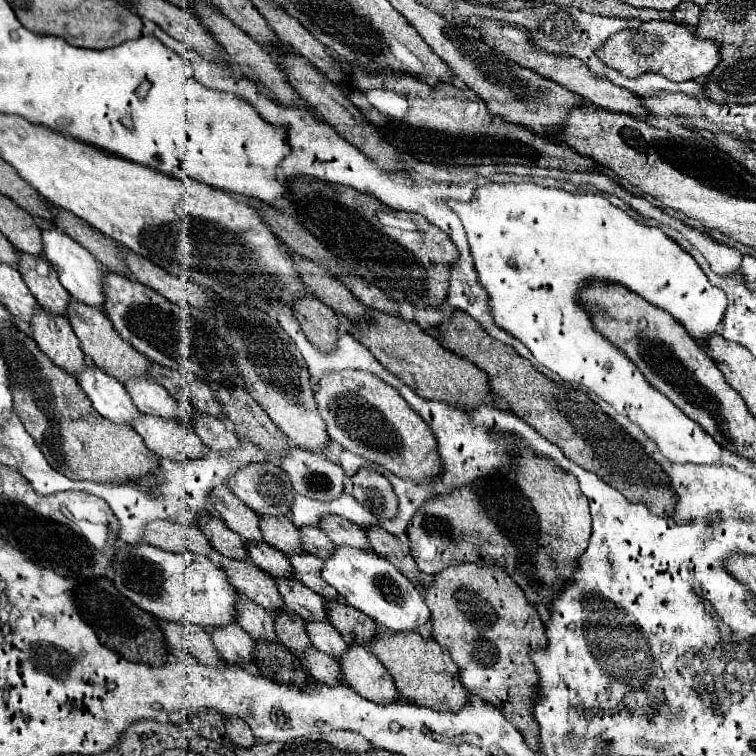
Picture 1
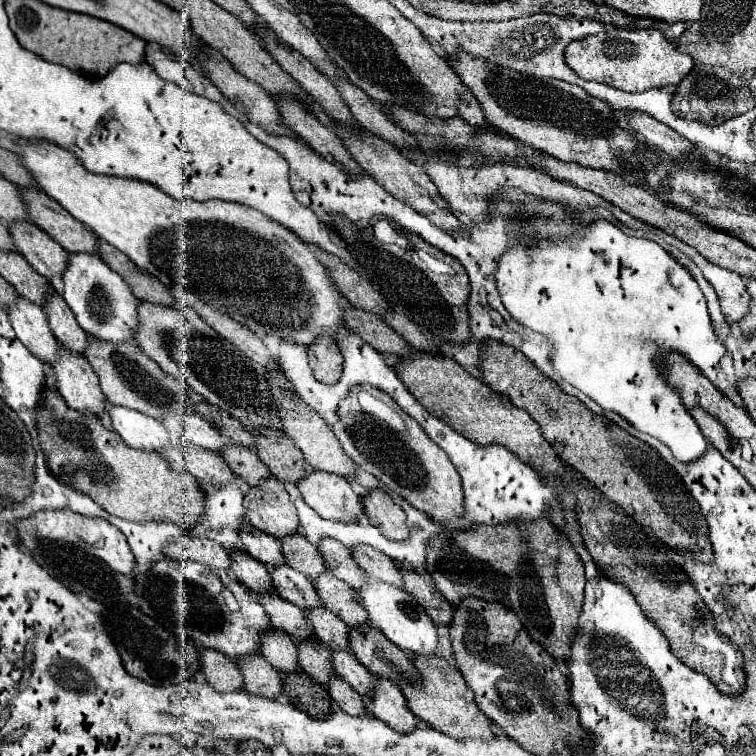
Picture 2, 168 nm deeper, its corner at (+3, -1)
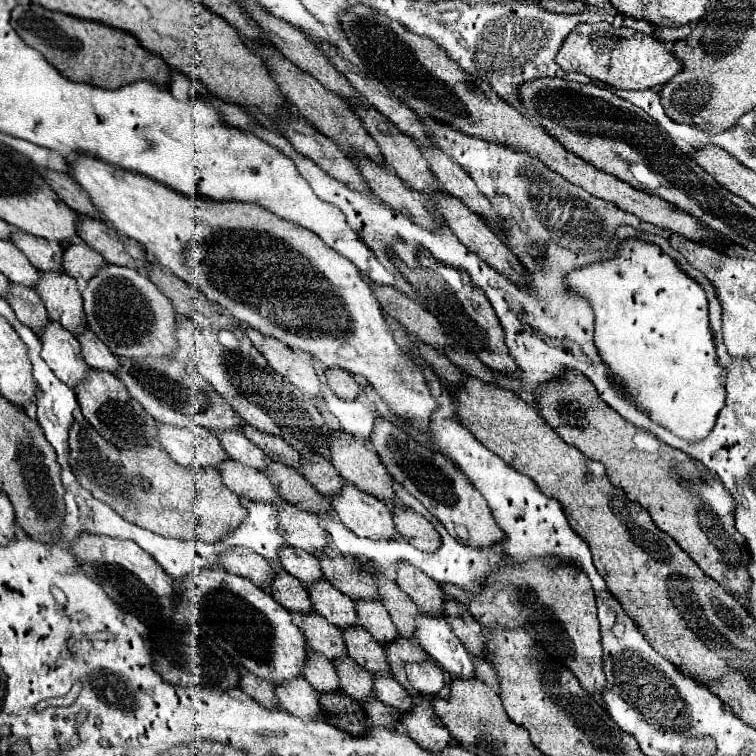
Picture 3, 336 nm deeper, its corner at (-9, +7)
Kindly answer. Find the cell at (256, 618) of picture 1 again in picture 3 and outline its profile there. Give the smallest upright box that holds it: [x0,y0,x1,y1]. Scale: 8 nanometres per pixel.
[304,653,340,693]

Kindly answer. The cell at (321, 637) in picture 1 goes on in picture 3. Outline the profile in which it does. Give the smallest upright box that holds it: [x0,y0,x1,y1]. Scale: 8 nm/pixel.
[374,675,414,713]

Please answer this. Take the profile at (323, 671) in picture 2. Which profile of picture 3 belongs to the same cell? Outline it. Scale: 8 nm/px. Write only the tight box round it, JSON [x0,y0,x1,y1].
[334,657,372,703]

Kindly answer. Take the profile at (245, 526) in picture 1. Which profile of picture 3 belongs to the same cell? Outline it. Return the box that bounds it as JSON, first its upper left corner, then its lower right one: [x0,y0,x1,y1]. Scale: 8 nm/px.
[280,547,324,587]

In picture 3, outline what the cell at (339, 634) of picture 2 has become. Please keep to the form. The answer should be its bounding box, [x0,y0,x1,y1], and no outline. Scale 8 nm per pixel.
[344,627,390,675]

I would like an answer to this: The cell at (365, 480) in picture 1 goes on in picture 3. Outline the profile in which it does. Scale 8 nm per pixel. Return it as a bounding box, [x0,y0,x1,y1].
[394,507,440,553]

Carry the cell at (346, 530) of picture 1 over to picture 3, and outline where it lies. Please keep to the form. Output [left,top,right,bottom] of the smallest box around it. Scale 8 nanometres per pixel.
[396,563,444,617]

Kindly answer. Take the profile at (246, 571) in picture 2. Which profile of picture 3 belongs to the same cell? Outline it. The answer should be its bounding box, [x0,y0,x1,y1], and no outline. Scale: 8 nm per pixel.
[272,571,314,613]

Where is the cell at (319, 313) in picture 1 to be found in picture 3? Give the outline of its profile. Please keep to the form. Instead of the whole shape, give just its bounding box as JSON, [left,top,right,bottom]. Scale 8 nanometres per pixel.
[326,369,362,401]

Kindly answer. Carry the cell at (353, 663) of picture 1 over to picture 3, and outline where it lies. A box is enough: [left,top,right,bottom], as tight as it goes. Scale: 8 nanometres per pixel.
[402,705,452,753]

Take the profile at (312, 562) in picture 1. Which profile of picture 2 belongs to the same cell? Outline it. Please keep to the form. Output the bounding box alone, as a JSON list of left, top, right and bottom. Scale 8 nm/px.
[316,571,368,627]

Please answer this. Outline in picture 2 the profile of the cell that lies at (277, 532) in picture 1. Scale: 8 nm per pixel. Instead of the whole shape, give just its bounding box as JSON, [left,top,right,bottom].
[280,533,324,579]

